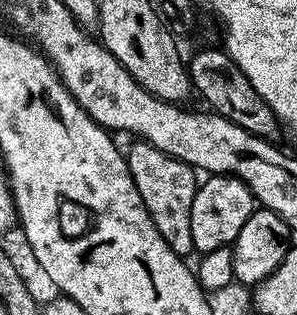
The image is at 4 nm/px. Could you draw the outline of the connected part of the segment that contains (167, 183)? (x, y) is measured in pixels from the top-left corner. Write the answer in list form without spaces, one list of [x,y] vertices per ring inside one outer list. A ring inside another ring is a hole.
[[[134,141],[134,146],[127,150],[129,171],[135,180],[135,188],[139,188],[139,196],[143,196],[143,204],[155,220],[155,228],[159,228],[159,236],[171,244],[171,252],[182,256],[194,253],[191,240],[191,200],[195,200],[195,192],[199,185],[198,171],[188,166],[183,160],[175,160],[150,142]]]

